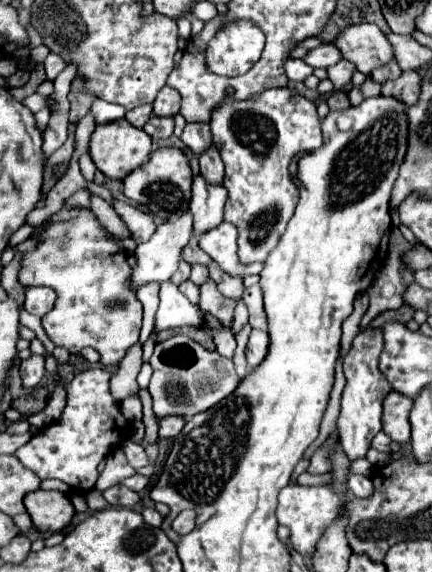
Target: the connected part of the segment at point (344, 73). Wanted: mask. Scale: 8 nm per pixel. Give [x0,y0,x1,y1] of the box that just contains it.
[328,59,356,91]

